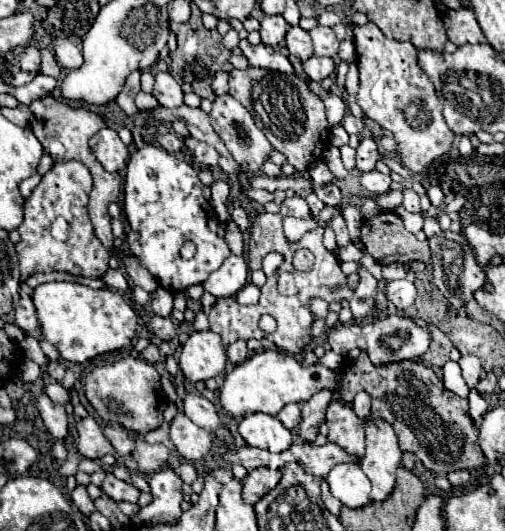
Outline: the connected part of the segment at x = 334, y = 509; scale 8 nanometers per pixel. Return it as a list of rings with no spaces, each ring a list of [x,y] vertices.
[[[325,479],[321,481],[321,491],[323,491],[323,503],[325,503],[325,507],[327,507],[333,515],[339,515],[341,501],[339,501],[339,499],[335,499],[335,497],[331,495],[331,491],[329,491],[329,483],[327,483]]]

